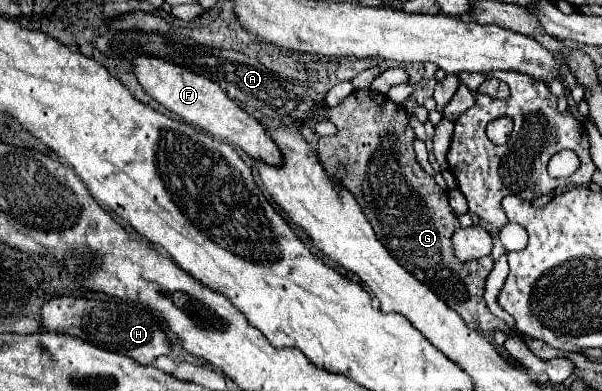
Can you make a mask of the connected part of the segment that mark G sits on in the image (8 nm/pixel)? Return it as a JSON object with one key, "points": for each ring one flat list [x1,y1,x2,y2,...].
{"points":[[354,89,338,107,328,111,328,119,338,127,338,133,334,137,320,137,316,153,326,173,332,175,334,169,334,175,340,177,344,187,356,197,356,201,364,209,366,219,370,221,370,225,378,235,378,241,388,249,388,253,418,281,428,285,440,299,444,299,448,307,452,307,466,321,468,327,482,333,492,333,494,329,508,333,506,323,494,317,484,301,484,283,494,267,492,259,482,257,476,261,460,263,452,255,450,237,460,227,460,223,448,205,448,193,440,189,434,177,430,177,416,161,414,153,416,133,410,125,406,111,382,93,376,93,372,89]]}

